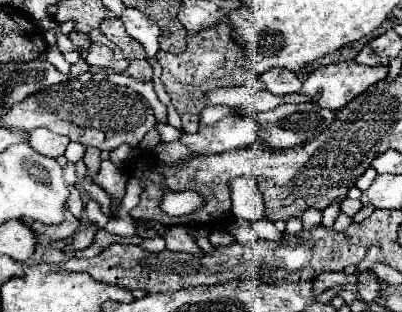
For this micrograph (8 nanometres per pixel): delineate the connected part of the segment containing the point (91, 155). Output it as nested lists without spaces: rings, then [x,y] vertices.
[[[87,147],[87,153],[85,153],[85,165],[89,167],[89,175],[95,175],[99,171],[99,165],[101,165],[101,159],[99,159],[99,149],[95,147]]]

